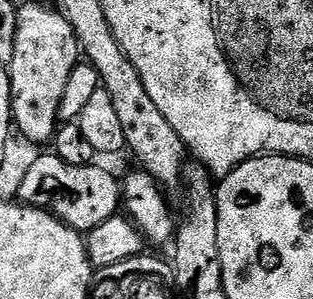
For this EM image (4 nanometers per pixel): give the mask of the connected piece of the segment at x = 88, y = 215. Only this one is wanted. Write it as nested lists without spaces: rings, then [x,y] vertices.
[[[47,153],[27,169],[18,187],[17,198],[28,207],[39,207],[42,211],[50,212],[73,231],[88,233],[96,229],[96,225],[108,221],[108,217],[119,214],[124,203],[120,179],[98,166],[64,165],[57,155]]]

